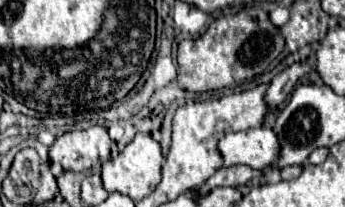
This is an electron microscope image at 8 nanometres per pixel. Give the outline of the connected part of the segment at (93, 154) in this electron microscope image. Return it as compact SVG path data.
M98 125L86 131L68 131L52 143L50 161L60 163L66 171L88 171L100 165L102 147L108 143L108 131Z

